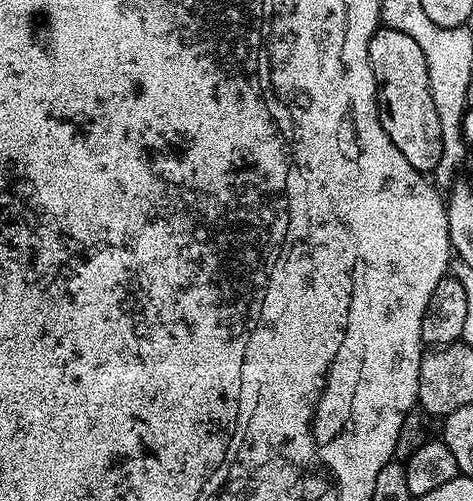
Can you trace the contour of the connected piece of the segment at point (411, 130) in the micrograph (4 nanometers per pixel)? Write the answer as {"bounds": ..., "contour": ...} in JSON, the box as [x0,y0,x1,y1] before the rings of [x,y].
{"bounds":[369,27,443,174],"contour":[[[379,27],[371,35],[369,48],[371,71],[377,80],[377,117],[383,123],[383,131],[403,151],[403,159],[420,173],[432,174],[443,152],[443,134],[439,127],[439,114],[435,112],[435,99],[431,99],[431,87],[427,79],[427,59],[411,35]]]}

